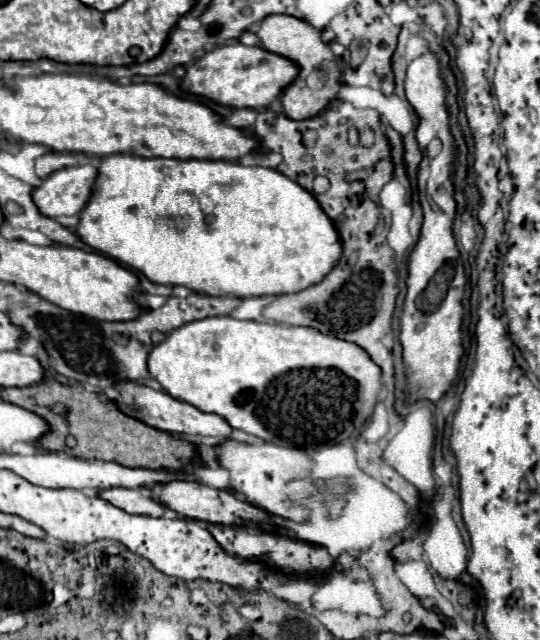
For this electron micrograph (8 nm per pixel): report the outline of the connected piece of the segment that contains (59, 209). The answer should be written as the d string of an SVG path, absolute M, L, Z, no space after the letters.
M91 164L63 168L33 190L33 200L41 214L49 218L79 214L91 198L97 176L99 172Z

